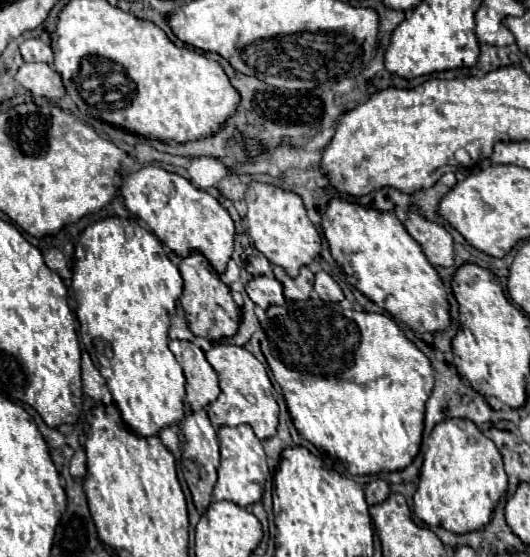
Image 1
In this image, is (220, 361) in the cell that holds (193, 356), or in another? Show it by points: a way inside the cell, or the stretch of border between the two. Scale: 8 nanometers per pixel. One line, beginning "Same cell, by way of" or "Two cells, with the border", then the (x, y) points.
Two cells, with the border (205, 350), (206, 360), (217, 372), (221, 390), (216, 401), (206, 408)

